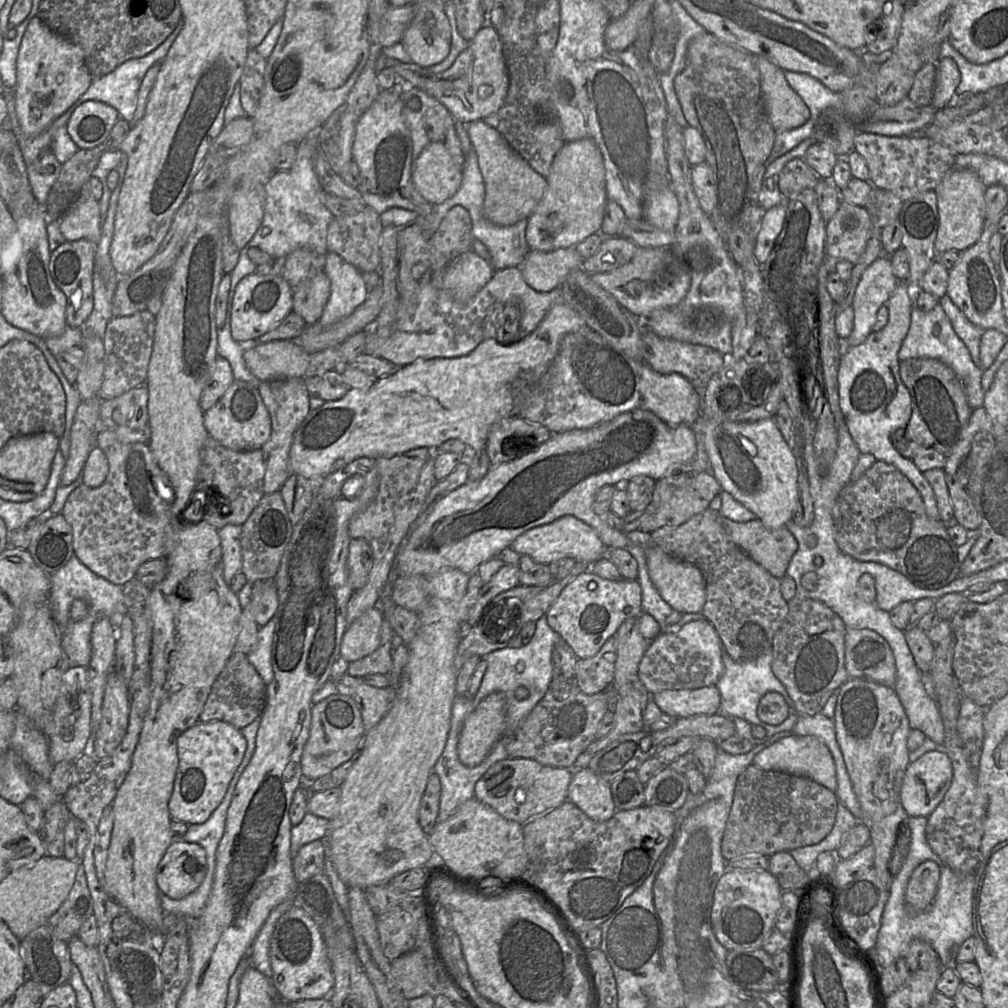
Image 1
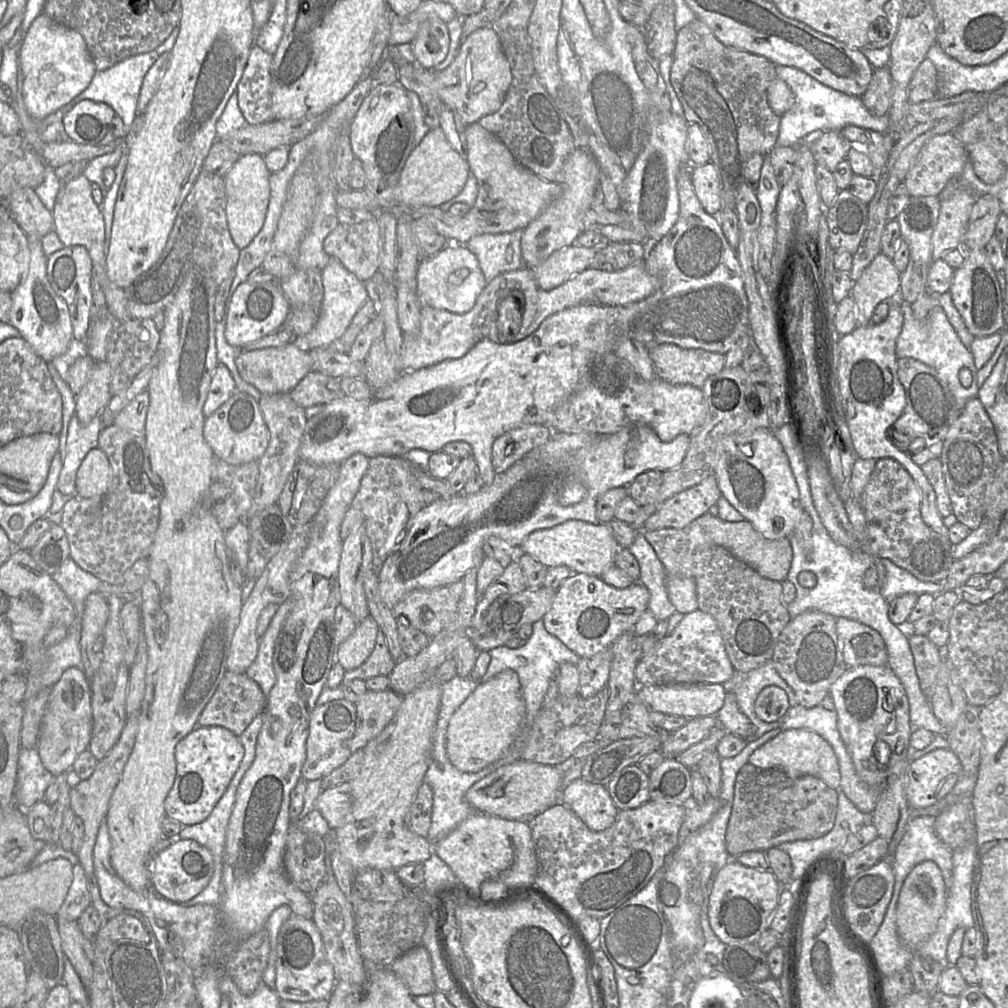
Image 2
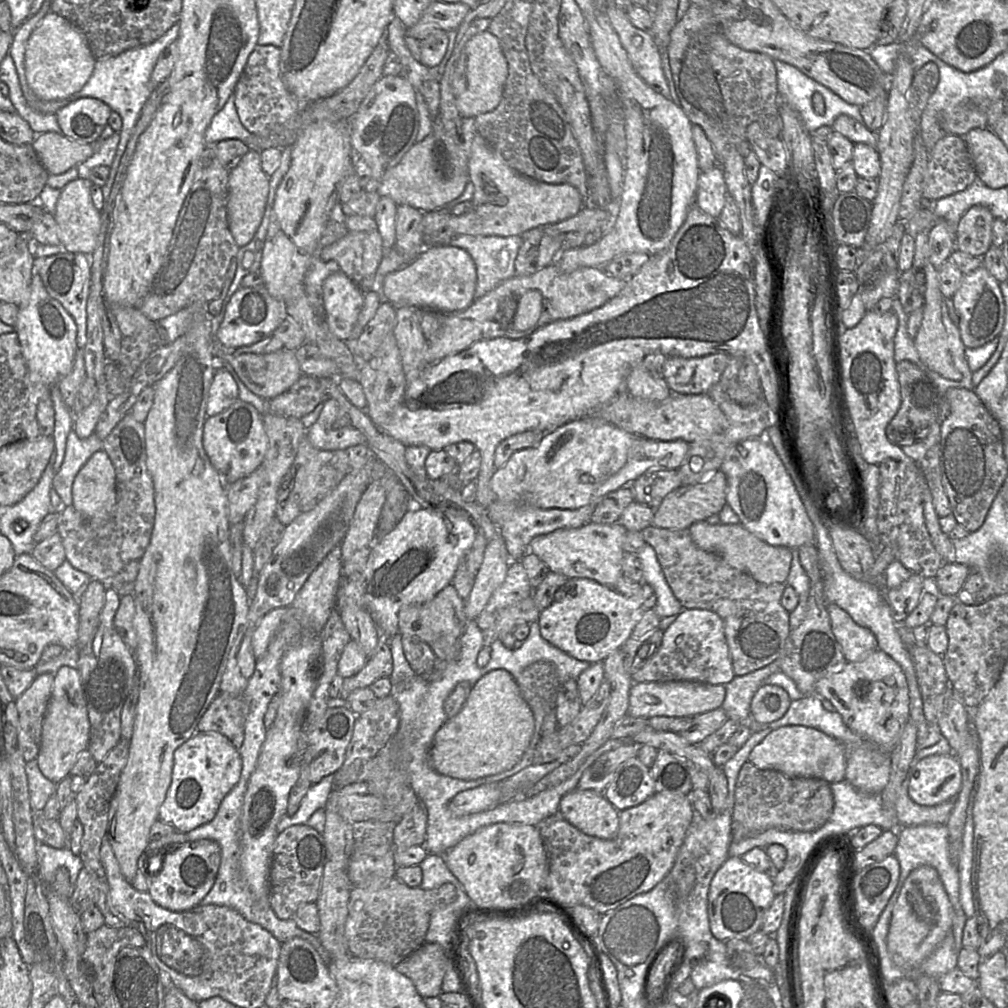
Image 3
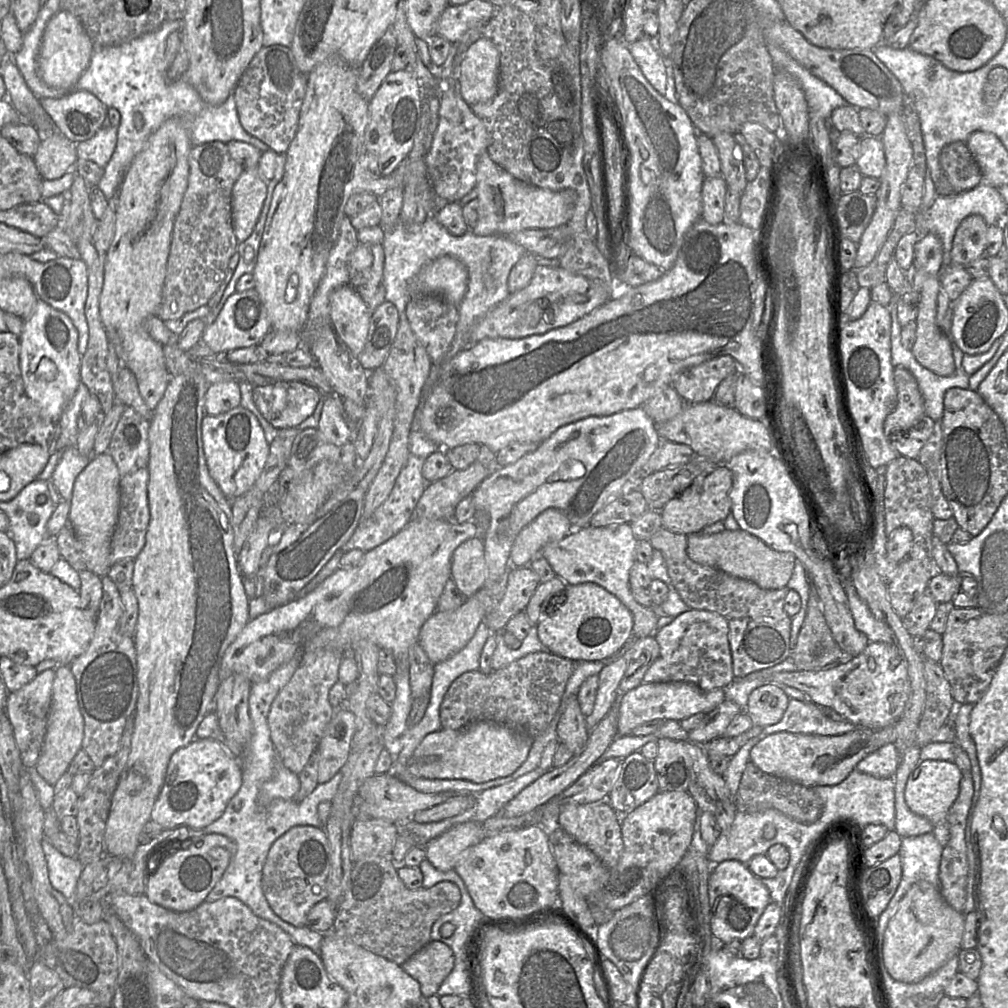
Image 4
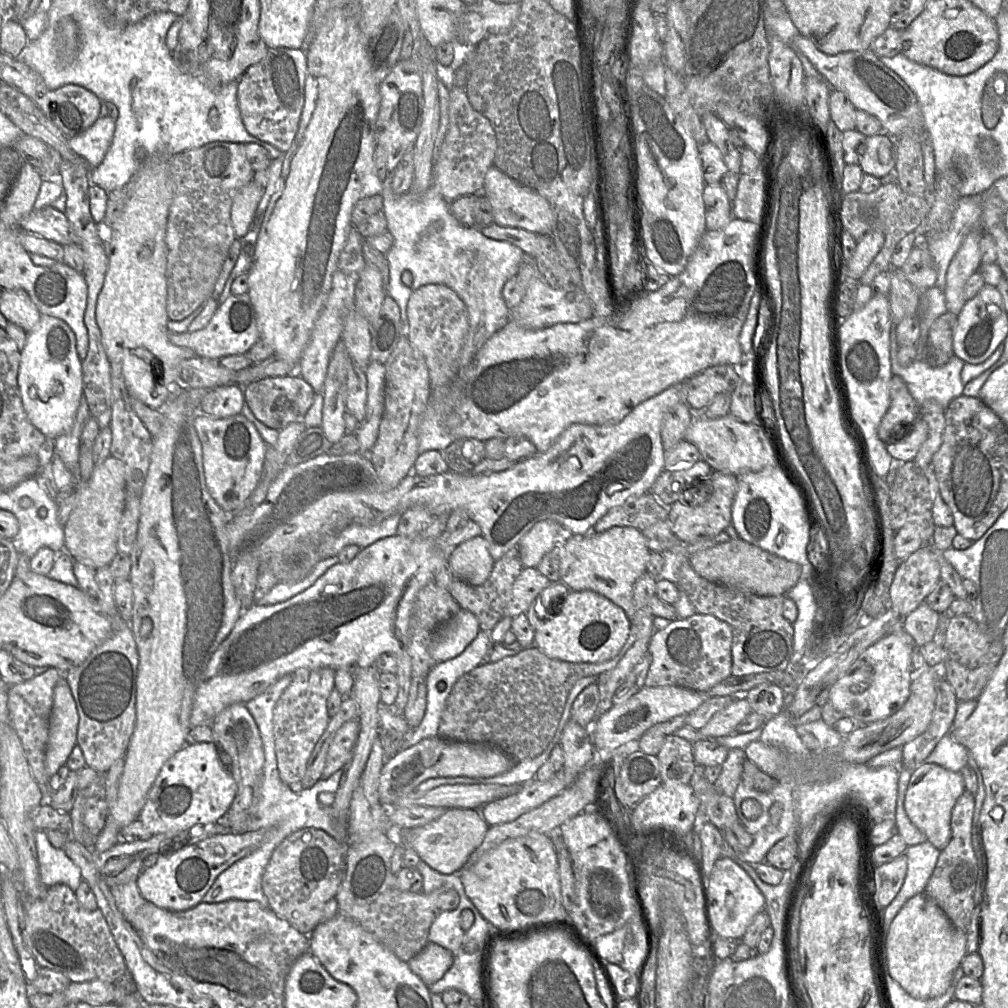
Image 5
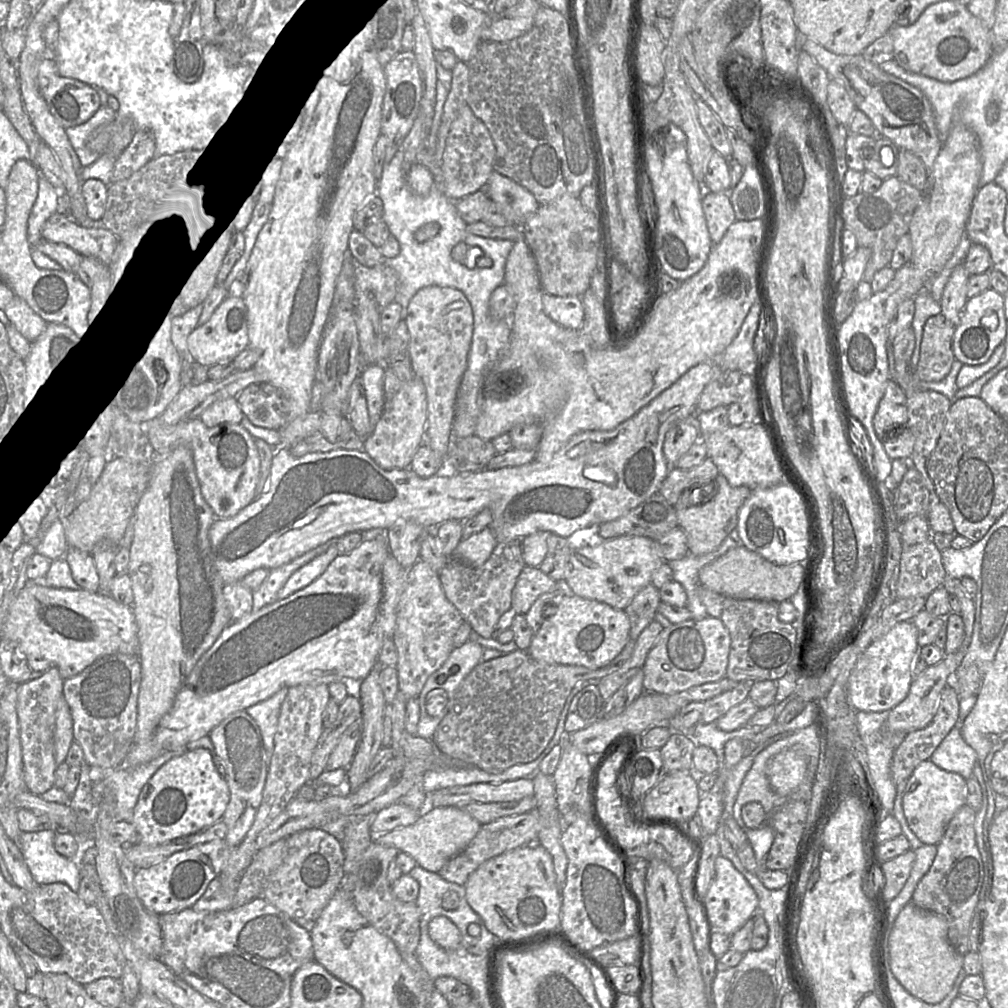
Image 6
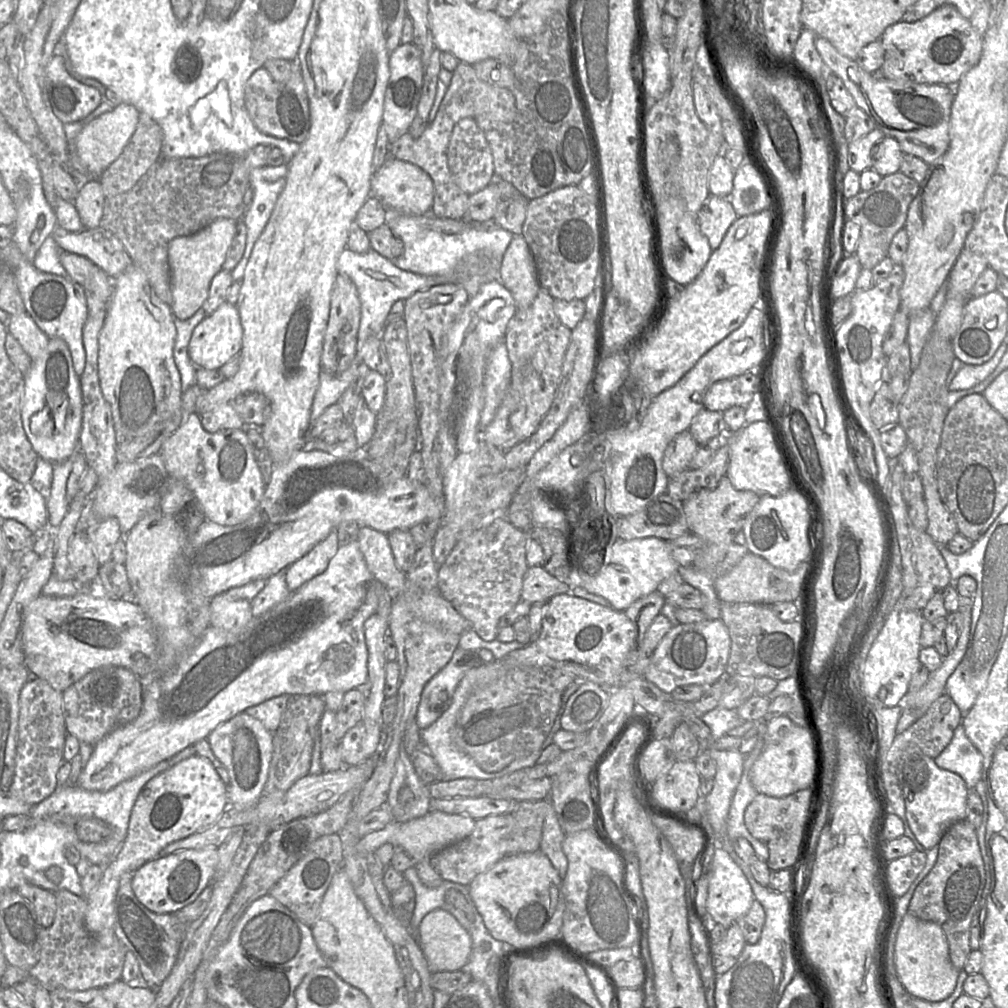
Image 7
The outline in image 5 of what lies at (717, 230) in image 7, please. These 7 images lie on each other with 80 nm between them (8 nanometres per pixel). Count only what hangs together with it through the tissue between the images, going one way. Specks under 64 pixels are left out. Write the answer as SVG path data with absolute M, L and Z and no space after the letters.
M721 183L706 184L703 192L706 230L714 231L727 226L733 218L732 203Z

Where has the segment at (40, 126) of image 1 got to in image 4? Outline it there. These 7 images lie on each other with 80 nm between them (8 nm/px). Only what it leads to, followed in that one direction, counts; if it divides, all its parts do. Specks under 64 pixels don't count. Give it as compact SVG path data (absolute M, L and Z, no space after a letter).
M61 10L48 22L38 58L38 74L45 84L56 88L74 86L90 64L94 45L81 22L71 13Z

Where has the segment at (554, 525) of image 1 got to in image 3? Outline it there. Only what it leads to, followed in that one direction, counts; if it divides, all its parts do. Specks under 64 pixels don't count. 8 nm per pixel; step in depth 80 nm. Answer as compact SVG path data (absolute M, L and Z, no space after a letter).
M589 522L579 528L558 529L538 535L529 544L529 551L544 561L553 572L568 578L589 578L614 587L622 573L623 540L627 529L619 522L597 524Z

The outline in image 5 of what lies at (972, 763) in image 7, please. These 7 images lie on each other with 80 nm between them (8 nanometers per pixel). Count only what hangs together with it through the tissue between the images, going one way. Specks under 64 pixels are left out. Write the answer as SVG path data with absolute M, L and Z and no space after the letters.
M947 733L924 762L935 763L948 770L960 772L965 765L968 765L968 749Z

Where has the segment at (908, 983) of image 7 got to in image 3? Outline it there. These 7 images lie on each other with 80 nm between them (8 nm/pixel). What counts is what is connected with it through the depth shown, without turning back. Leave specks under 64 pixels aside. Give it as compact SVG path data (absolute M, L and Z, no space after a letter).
M929 865L914 869L905 880L892 912L887 950L893 963L913 967L931 955L952 931L953 910L937 870Z

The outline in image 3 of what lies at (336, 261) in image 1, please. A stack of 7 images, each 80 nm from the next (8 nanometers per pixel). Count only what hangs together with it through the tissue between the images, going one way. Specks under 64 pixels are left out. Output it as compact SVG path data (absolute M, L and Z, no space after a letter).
M339 270L324 280L322 297L330 332L342 341L349 340L364 303L364 293Z

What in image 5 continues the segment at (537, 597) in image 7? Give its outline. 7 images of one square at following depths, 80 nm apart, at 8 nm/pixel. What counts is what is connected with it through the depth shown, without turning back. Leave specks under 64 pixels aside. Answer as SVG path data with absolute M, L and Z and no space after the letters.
M524 567L513 583L511 599L503 616L514 618L526 613L535 597L551 583L536 567Z

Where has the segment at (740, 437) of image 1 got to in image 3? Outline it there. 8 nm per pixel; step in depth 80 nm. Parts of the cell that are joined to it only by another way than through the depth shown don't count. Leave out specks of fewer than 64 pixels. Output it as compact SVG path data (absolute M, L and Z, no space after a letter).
M748 438L733 445L720 470L727 479L727 503L748 531L773 546L793 549L806 543L815 545L814 526L802 499L782 460L766 438Z

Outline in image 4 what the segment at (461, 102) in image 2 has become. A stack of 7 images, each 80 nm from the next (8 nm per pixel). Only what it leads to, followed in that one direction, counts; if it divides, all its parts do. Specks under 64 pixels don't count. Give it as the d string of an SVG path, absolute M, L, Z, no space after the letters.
M487 38L472 43L458 66L458 91L468 104L490 101L498 91L499 52Z

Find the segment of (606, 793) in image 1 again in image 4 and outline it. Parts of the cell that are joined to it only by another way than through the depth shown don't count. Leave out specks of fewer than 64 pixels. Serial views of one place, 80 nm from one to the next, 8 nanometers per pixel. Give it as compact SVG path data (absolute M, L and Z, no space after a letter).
M607 800L589 804L563 805L558 815L558 826L576 842L590 849L605 867L611 869L617 865L623 850L620 818Z

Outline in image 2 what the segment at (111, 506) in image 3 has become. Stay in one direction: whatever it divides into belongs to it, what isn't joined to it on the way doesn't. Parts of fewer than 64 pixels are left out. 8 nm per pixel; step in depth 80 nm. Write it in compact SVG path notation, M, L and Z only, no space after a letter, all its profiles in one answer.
M92 449L83 460L76 476L76 494L82 498L104 496L112 482L113 473L106 454Z

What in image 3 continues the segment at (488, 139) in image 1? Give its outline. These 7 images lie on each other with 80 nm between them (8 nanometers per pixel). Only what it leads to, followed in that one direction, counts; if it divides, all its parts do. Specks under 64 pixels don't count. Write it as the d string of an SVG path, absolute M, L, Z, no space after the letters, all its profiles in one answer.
M479 133L475 135L471 144L468 171L469 180L475 187L473 208L468 214L451 214L449 218L449 225L458 236L523 235L534 228L569 219L583 207L582 197L573 186L548 184L519 174L489 147Z

